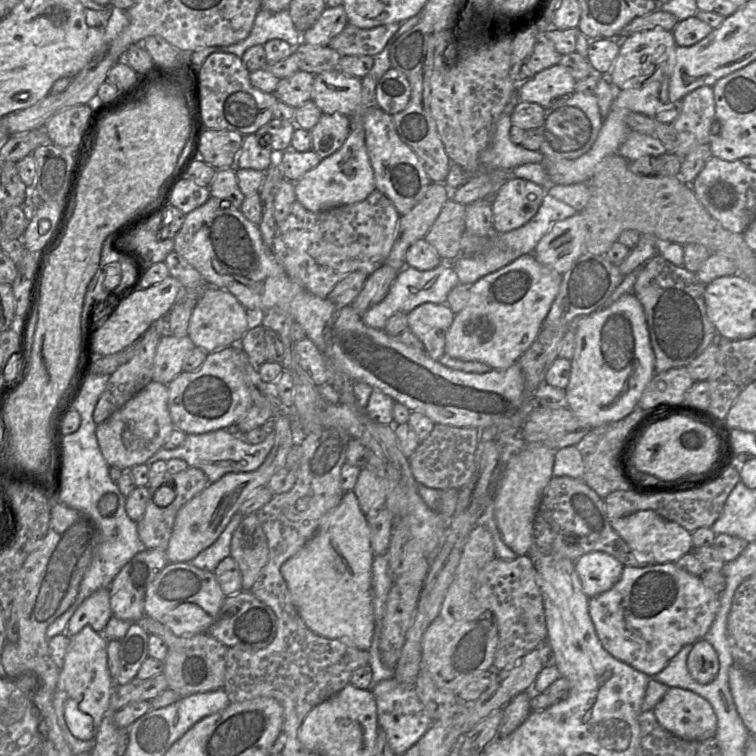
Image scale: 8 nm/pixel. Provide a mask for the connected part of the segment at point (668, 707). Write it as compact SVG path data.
M670 687L653 708L653 713L665 730L681 739L715 737L717 718L712 706L689 690Z

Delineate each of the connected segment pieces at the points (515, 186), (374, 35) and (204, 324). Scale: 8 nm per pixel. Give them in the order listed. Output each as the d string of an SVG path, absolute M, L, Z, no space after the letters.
M511 176L491 199L493 224L497 234L526 225L538 212L547 192L532 181Z
M348 23L340 34L330 40L328 47L341 56L376 56L399 30L401 24L391 23L372 29L361 29Z
M207 286L192 311L189 320L188 336L198 347L207 353L237 345L252 324L250 313L229 292Z

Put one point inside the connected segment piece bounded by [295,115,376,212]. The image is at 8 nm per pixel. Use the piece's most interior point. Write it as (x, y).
(346, 177)

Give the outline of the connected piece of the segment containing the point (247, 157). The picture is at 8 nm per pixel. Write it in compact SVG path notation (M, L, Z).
M256 134L245 135L235 161L235 170L242 168L265 172L277 157L270 144L270 136L263 136L259 140Z

